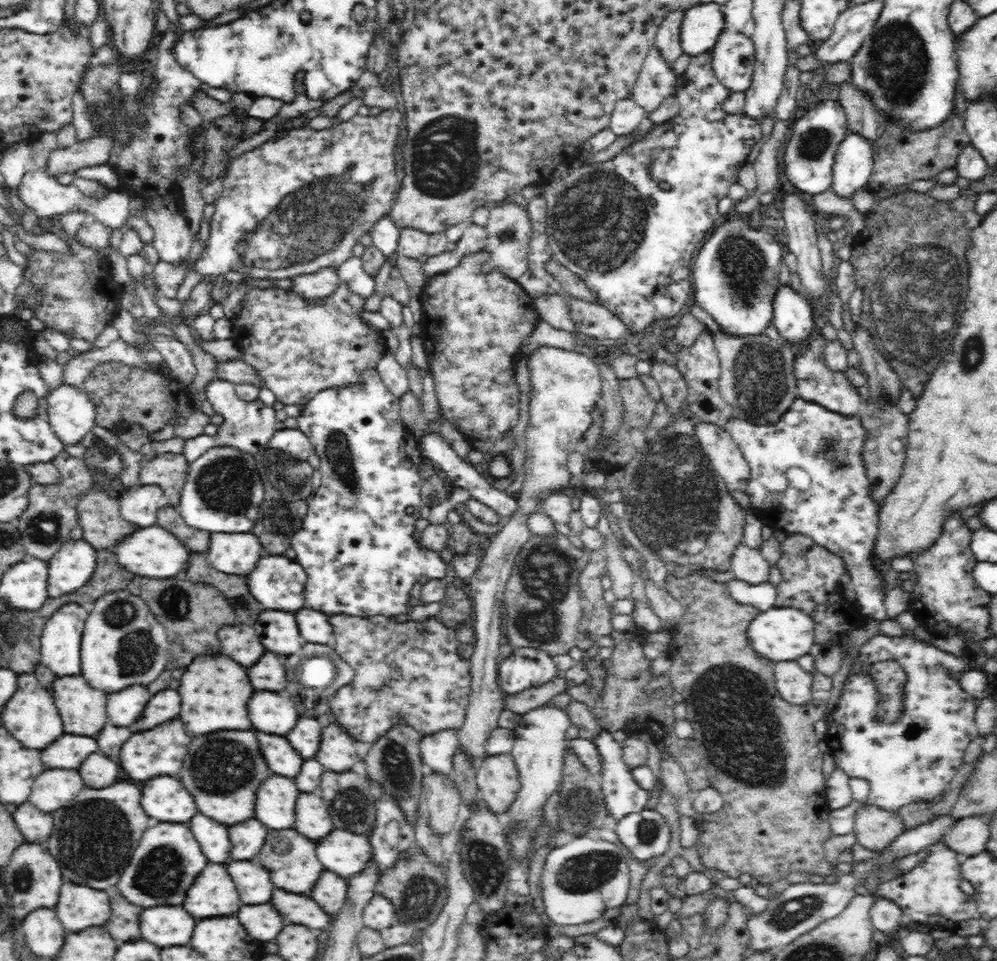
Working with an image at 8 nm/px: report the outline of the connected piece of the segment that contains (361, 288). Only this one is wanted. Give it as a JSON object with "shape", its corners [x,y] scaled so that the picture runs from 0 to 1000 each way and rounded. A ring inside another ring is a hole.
{"shape":[[[361,267],[350,268],[338,280],[338,285],[349,302],[362,312],[369,312],[376,307],[376,289],[368,285]]]}

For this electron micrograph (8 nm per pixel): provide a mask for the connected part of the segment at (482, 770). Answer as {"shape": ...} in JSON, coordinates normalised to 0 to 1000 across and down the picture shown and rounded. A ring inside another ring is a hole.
{"shape":[[[512,785],[490,786],[477,800],[480,828],[493,847],[510,845],[523,816]]]}

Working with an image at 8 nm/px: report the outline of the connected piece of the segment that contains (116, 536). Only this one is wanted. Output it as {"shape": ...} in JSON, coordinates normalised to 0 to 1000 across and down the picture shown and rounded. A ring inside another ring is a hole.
{"shape":[[[101,512],[87,514],[80,520],[79,545],[83,549],[83,560],[91,564],[100,574],[113,572],[124,560],[128,560],[130,556],[140,552],[138,545],[128,543],[122,539],[120,521]]]}

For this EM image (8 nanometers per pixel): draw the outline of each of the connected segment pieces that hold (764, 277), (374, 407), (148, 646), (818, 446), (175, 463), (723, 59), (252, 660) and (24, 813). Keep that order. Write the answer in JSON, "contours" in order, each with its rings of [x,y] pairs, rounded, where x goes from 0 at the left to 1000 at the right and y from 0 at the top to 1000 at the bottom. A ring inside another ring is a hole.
{"contours":[[[[747,226],[741,229],[724,229],[712,247],[706,251],[704,258],[695,271],[696,314],[714,329],[720,337],[722,345],[728,351],[749,354],[765,351],[775,337],[776,313],[783,297],[780,294],[782,275],[787,264],[784,251],[776,251],[776,247],[763,237],[753,237]]],[[[371,384],[359,400],[317,410],[298,435],[300,447],[311,455],[314,468],[321,476],[322,491],[322,504],[309,518],[303,548],[292,560],[297,583],[305,589],[308,597],[306,622],[309,634],[320,635],[333,642],[386,642],[394,647],[407,648],[419,631],[413,616],[422,598],[442,600],[446,597],[448,587],[439,572],[428,569],[413,558],[415,545],[422,539],[421,510],[425,501],[419,481],[423,481],[424,473],[413,477],[403,470],[403,464],[409,458],[405,456],[406,442],[403,441],[401,425],[401,415],[389,406],[380,385]]],[[[118,614],[99,622],[88,637],[82,662],[81,701],[92,716],[112,722],[134,712],[148,714],[166,697],[168,659],[140,620]]],[[[800,413],[778,441],[758,443],[746,437],[733,436],[726,446],[730,448],[754,486],[752,502],[747,511],[754,521],[754,530],[762,537],[765,544],[774,549],[781,548],[786,553],[808,555],[820,566],[845,578],[849,593],[855,601],[854,610],[858,613],[858,622],[860,629],[864,631],[864,639],[870,644],[886,645],[889,639],[887,627],[889,607],[875,588],[875,581],[871,580],[880,553],[881,527],[875,522],[870,509],[870,497],[863,475],[866,447],[860,433],[847,434],[832,429],[821,420]],[[790,487],[804,487],[812,495],[810,509],[800,510],[790,505],[792,497],[788,493]]],[[[168,470],[156,473],[146,481],[140,491],[139,499],[142,505],[153,504],[162,507],[170,527],[177,528],[181,522],[190,490],[191,481],[184,471]]],[[[728,31],[722,35],[714,56],[714,69],[720,82],[732,98],[748,96],[757,80],[758,49],[753,39]]],[[[245,649],[225,652],[221,656],[221,668],[225,683],[237,687],[245,695],[255,693],[267,681],[267,674],[261,670],[255,653]]],[[[25,835],[14,845],[16,856],[27,876],[46,877],[54,862],[52,847],[38,843],[32,836]]]]}

